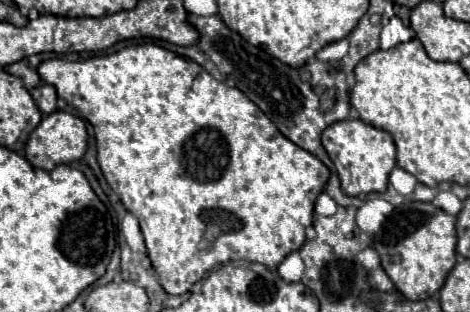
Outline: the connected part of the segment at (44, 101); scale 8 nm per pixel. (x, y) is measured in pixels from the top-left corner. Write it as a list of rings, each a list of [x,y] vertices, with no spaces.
[[[40,82],[36,88],[30,88],[30,96],[34,98],[36,106],[42,110],[42,114],[50,114],[56,110],[56,88],[52,88],[46,82]]]

